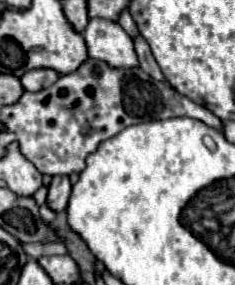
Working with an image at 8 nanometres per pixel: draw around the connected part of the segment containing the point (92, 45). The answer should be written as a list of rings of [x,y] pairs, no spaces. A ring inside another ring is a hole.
[[[94,18],[84,30],[88,56],[106,62],[110,68],[136,68],[140,66],[132,38],[120,24]]]

